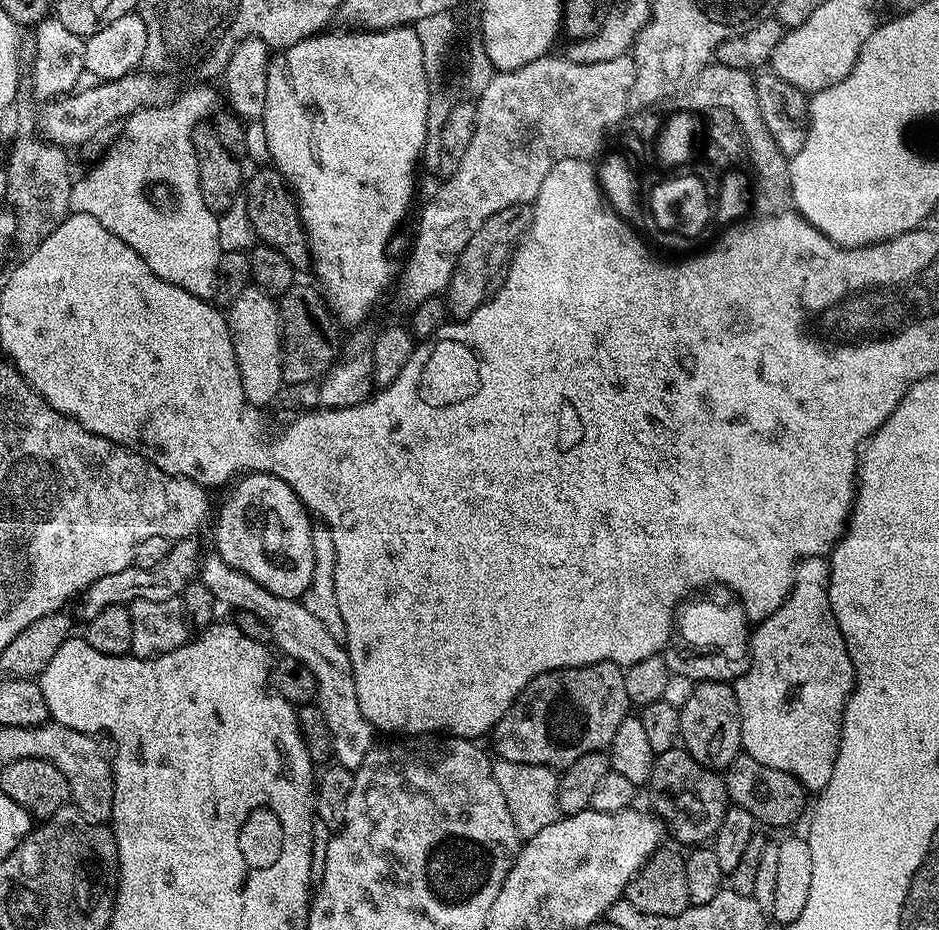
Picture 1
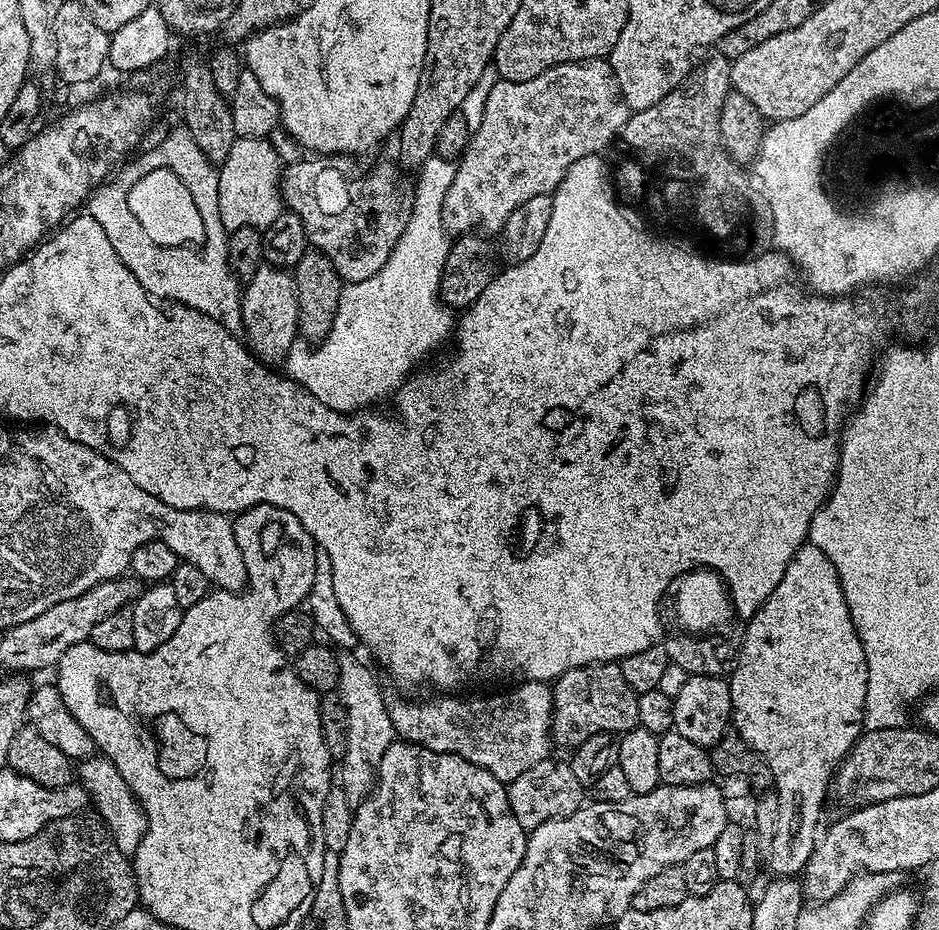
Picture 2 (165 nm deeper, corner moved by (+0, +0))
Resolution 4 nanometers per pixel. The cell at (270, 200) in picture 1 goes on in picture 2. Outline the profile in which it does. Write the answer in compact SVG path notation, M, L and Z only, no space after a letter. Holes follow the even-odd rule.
M348 154L308 159L312 160L301 158L283 169L280 177L283 207L298 214L309 245L330 258L341 281L353 284L378 274L402 238L410 215L410 200L406 192L404 196L397 165L380 164L363 172Z

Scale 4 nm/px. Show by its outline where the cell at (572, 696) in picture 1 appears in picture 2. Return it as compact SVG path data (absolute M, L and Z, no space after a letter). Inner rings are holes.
M619 663L587 664L566 670L551 685L552 738L557 745L574 750L594 734L623 734L638 725L637 692L626 686Z

